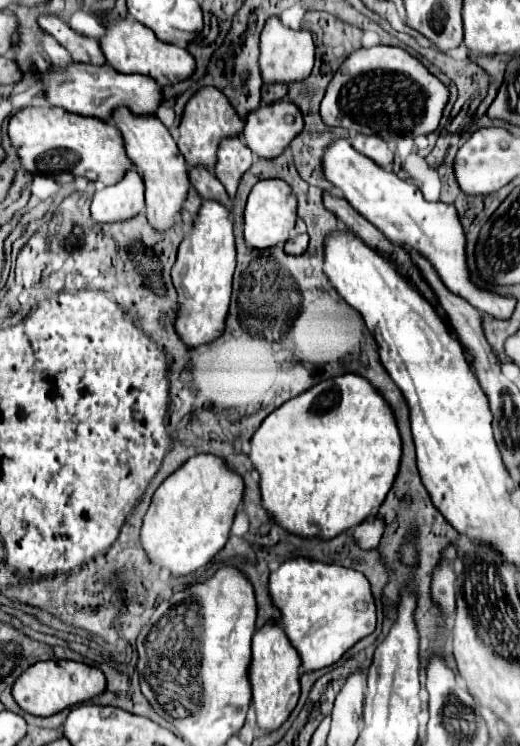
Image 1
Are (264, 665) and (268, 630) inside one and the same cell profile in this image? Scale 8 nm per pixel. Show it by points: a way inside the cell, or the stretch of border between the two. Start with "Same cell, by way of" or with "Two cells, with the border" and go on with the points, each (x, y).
Same cell, by way of (268, 655)

